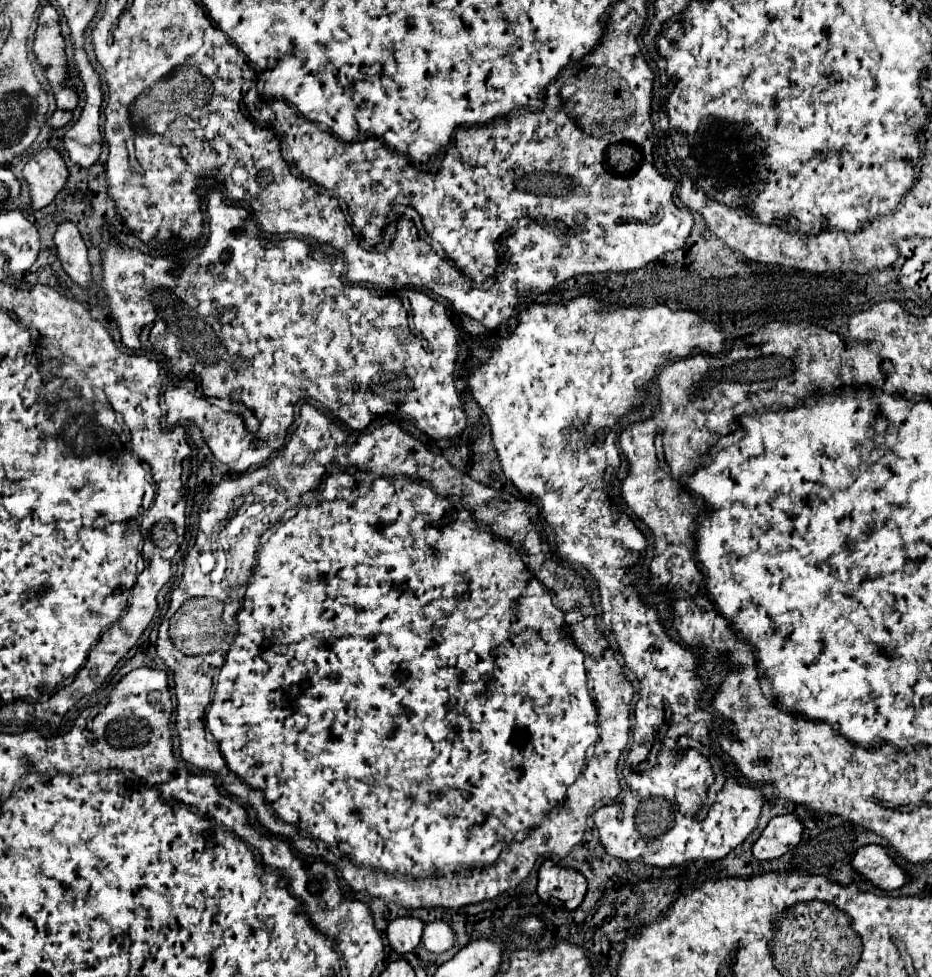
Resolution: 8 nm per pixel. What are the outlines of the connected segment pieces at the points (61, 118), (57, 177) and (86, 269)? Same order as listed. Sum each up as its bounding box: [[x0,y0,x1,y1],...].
[[50,109,72,129],[24,147,68,209],[54,221,92,289]]

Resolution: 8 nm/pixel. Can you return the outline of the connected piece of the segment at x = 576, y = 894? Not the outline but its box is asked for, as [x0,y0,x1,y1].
[538,859,586,909]

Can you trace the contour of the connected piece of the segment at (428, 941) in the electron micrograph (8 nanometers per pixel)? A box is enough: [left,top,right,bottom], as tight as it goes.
[422,921,456,953]

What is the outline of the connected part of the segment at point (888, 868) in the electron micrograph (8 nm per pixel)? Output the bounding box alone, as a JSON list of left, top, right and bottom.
[852,845,910,891]

